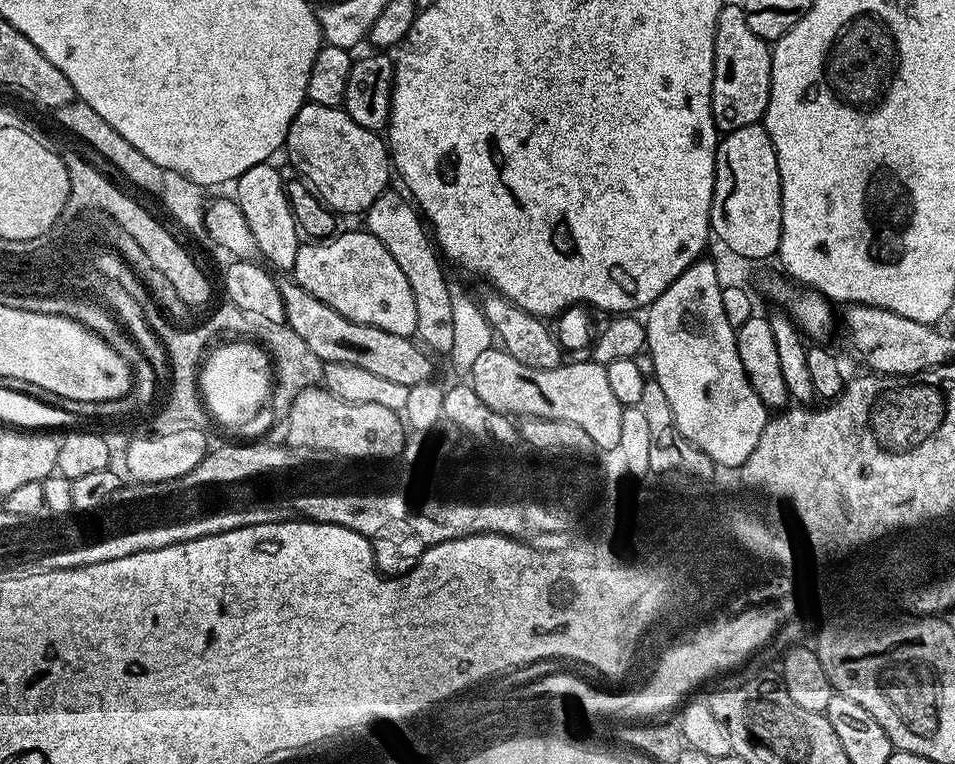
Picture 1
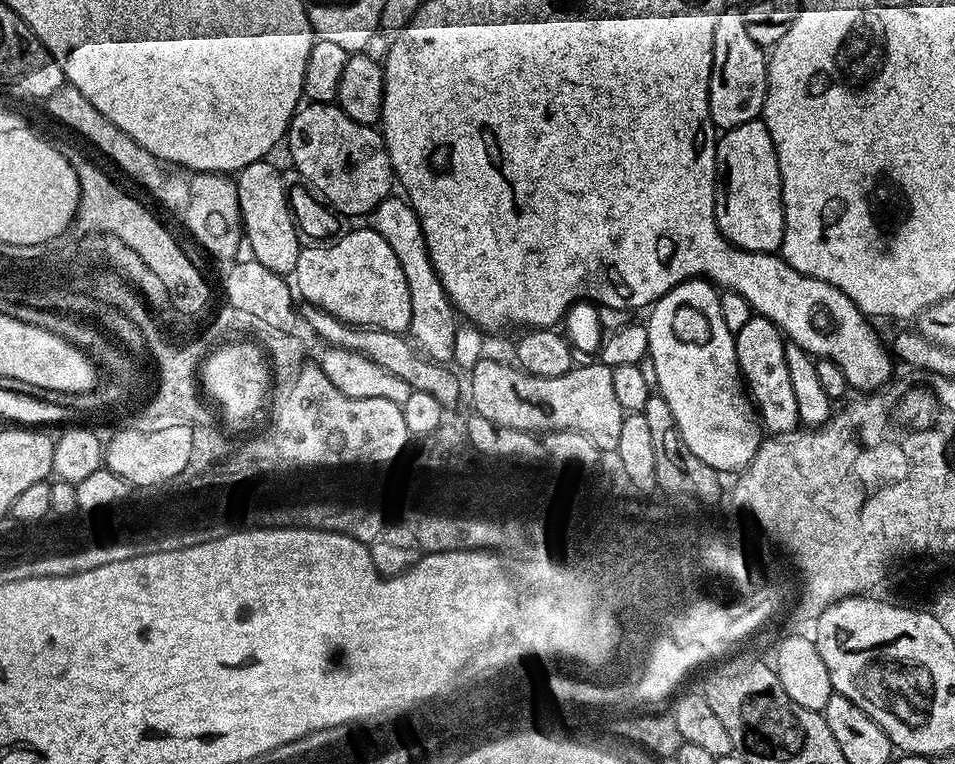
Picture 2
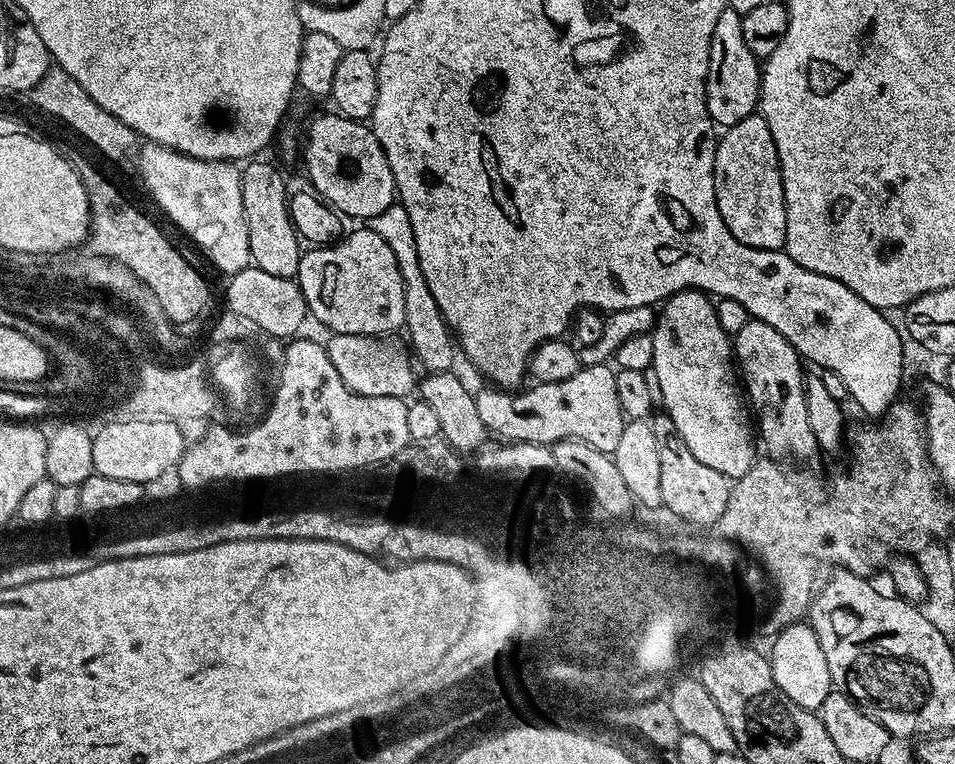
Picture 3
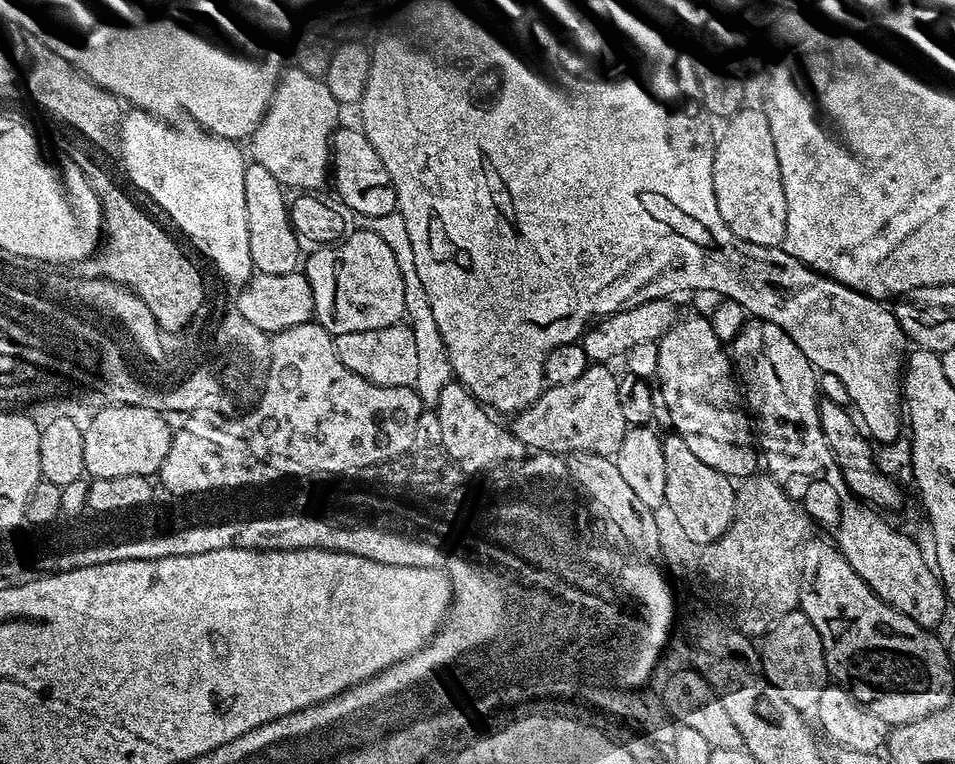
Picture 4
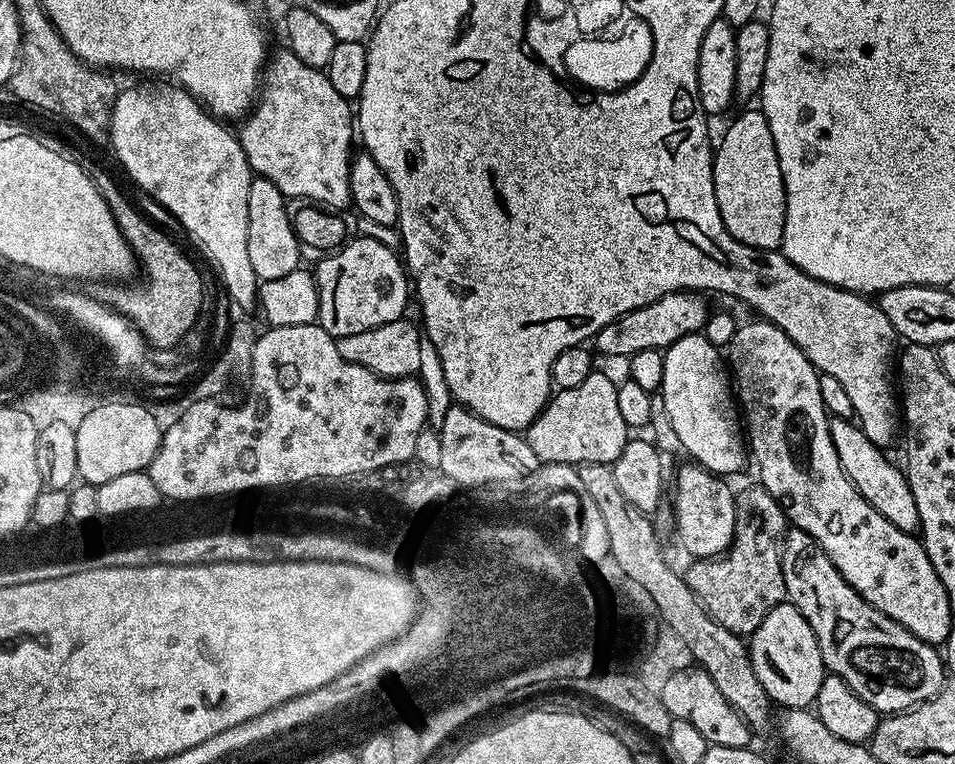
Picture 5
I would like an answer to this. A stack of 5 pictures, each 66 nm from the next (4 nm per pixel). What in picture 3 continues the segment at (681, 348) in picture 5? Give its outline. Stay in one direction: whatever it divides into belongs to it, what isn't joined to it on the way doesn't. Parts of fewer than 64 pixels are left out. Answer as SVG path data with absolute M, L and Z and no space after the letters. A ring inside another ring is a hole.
M689 290L675 292L668 297L663 308L651 333L654 358L650 369L659 399L660 396L664 399L663 411L672 419L676 433L680 435L682 442L686 442L686 446L690 446L690 451L694 453L694 458L698 458L698 462L711 466L718 470L718 474L729 478L746 474L746 470L750 470L750 466L758 459L754 420L746 403L745 393L738 383L738 372L734 367L734 348L730 337L722 330L722 322L718 322L715 303L705 293Z

